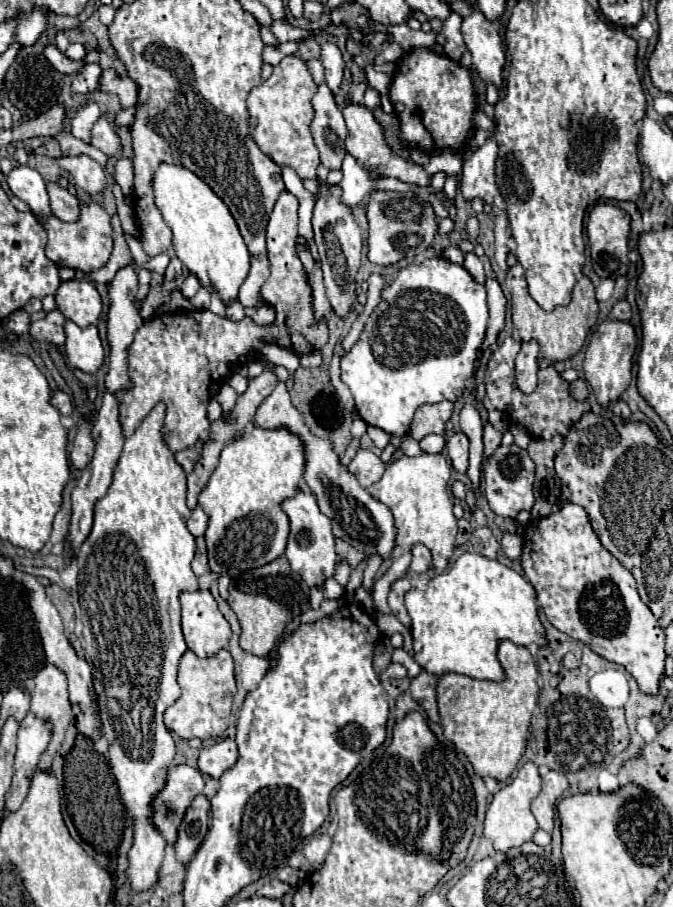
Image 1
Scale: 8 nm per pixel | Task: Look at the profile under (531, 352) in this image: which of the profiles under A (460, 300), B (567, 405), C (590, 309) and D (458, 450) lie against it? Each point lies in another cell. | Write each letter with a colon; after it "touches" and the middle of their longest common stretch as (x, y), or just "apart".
A: apart
B: touches (514, 375)
C: touches (538, 349)
D: apart

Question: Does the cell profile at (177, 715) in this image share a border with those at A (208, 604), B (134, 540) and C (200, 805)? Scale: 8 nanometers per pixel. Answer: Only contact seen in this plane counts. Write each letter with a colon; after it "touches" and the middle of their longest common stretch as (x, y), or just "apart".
A: touches (205, 657)
B: touches (179, 694)
C: apart

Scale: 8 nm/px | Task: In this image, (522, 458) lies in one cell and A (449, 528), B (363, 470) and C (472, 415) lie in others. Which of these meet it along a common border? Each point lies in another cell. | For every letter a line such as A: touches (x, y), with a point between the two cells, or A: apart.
A: apart
B: apart
C: touches (480, 473)

